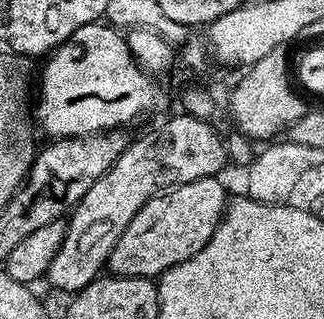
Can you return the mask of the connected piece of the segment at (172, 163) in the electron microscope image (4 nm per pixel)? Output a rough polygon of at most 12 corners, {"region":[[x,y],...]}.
{"region":[[210,122],[130,140],[72,206],[47,281],[78,293],[143,203],[218,176]]}

